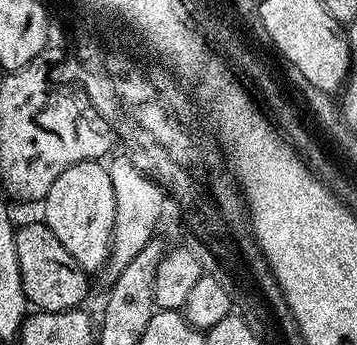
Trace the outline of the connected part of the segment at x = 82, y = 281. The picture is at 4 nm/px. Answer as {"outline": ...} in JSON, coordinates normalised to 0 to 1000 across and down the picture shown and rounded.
{"outline":[[[120,641],[78,643],[45,667],[45,739],[67,858],[104,901],[210,899],[232,878],[224,872],[246,852],[249,797],[238,794],[207,742],[174,719],[174,696],[162,696]]]}

